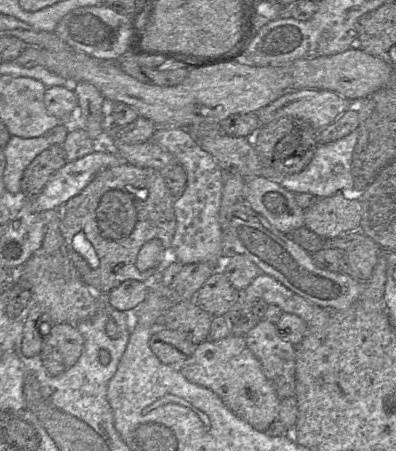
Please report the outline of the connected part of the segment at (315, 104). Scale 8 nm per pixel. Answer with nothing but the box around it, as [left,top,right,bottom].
[255,89,352,131]

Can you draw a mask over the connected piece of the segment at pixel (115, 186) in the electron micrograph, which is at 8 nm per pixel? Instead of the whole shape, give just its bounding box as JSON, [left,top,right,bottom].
[58,162,176,294]

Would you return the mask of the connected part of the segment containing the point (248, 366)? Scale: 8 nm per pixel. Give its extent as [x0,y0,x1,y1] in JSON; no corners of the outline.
[178,335,280,432]

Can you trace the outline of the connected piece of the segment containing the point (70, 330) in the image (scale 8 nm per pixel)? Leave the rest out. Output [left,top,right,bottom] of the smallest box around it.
[48,324,84,368]

